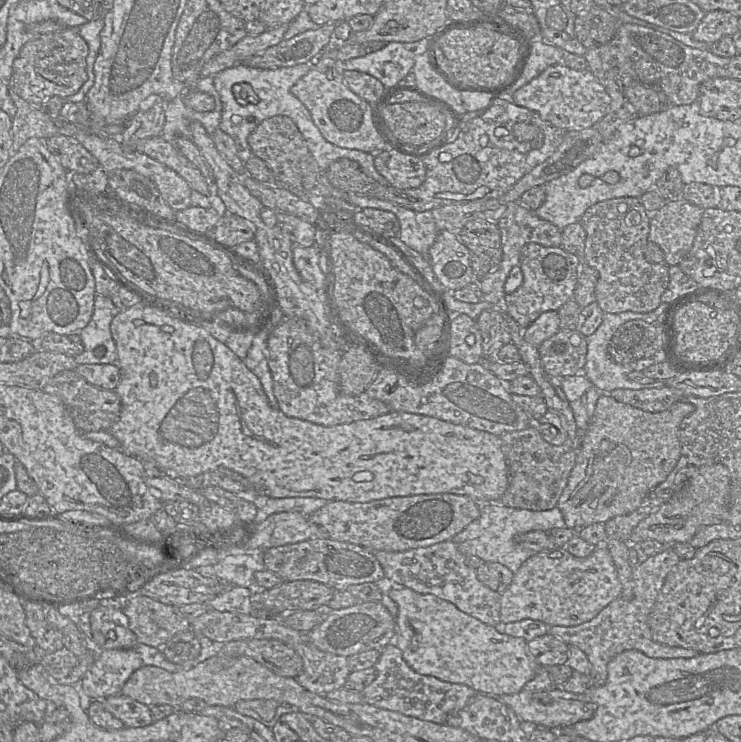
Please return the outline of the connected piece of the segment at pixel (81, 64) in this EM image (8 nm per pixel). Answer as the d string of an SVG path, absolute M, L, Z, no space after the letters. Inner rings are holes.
M62 28L42 34L25 43L13 64L11 87L32 105L40 106L51 96L66 98L79 91L86 82L89 47L77 28Z

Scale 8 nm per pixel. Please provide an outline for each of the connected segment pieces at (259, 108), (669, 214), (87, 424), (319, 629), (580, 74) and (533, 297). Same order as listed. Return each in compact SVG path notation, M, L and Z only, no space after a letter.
M307 62L290 67L260 69L238 64L213 75L214 86L222 102L219 128L233 138L238 157L246 163L253 155L248 144L248 136L258 124L272 116L285 115L296 124L318 165L316 185L310 191L306 191L310 195L317 195L321 187L331 187L326 186L326 168L340 158L356 161L368 176L384 186L392 186L375 168L374 156L371 153L341 148L327 141L314 123L309 110L291 93L291 87L310 71L312 65L312 62Z
M677 198L666 201L658 211L649 214L648 242L661 248L668 267L678 265L692 248L703 210Z
M65 370L54 376L43 389L58 397L70 413L76 428L82 433L109 431L118 420L121 402L113 390L105 390L88 383L75 370Z
M361 602L355 606L332 611L319 625L307 632L309 640L320 650L350 657L360 651L383 650L393 643L396 618L382 602Z
M559 62L520 87L512 95L512 101L537 112L543 120L566 132L592 127L607 113L611 98L589 69L577 70Z
M528 243L521 250L519 265L523 282L516 291L505 294L504 301L507 313L520 327L529 327L542 313L558 311L567 301L573 299L580 268L580 259L577 256L562 247Z

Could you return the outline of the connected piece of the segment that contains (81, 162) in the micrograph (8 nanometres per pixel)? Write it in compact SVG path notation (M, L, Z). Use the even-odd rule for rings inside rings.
M54 135L45 139L45 144L69 173L87 174L99 166L97 159L74 138Z

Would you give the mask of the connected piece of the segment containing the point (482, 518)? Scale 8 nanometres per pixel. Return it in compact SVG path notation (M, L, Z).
M498 500L478 502L482 502L480 516L451 540L463 555L476 556L484 562L498 562L513 573L535 554L533 551L523 549L515 543L517 535L532 531L548 532L552 529L566 527L563 516L557 507L547 511L531 511L503 506Z

